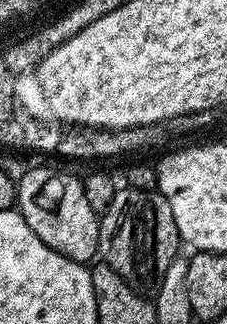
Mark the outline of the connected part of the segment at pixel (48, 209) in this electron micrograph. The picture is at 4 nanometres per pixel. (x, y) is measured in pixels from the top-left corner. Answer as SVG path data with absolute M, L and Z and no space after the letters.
M39 165L28 168L26 175L17 182L17 212L29 223L33 235L41 239L53 251L65 255L74 261L91 263L96 260L99 251L99 222L100 214L89 207L89 199L85 199L82 180L71 173L66 173L63 169L50 169L47 165Z

